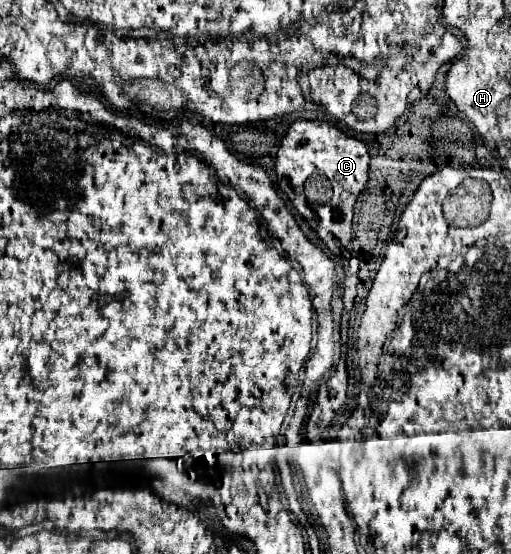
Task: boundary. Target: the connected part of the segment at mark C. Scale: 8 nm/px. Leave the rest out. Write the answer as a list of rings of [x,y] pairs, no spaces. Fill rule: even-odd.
[[[302,120],[302,122],[294,122],[290,126],[290,130],[286,132],[278,156],[276,156],[276,164],[292,164],[294,170],[298,170],[296,166],[308,168],[308,172],[300,172],[298,176],[288,176],[290,180],[290,188],[294,192],[288,192],[288,196],[292,194],[292,204],[298,210],[298,214],[308,222],[308,226],[318,234],[318,238],[322,242],[326,242],[326,248],[334,254],[334,256],[344,256],[344,254],[352,254],[354,252],[354,242],[352,242],[352,210],[356,204],[358,194],[362,192],[362,188],[368,182],[368,164],[370,164],[370,154],[364,142],[346,136],[344,132],[340,132],[338,128],[326,124],[326,122],[318,122],[318,120]],[[312,174],[322,174],[330,180],[332,188],[334,188],[334,196],[332,200],[322,206],[322,208],[314,208],[306,204],[306,198],[302,194],[302,186],[306,182],[308,176]]]

